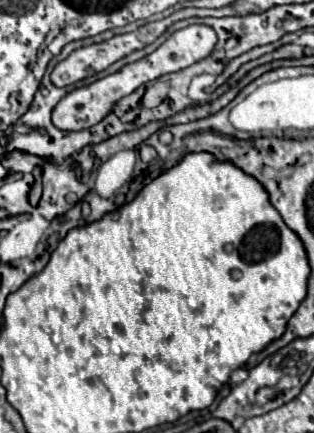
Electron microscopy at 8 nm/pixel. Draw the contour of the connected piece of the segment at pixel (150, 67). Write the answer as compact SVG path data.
M189 25L181 31L175 31L159 49L155 49L149 57L125 65L121 71L117 71L115 75L103 77L91 85L73 89L71 93L67 93L57 107L53 109L53 125L61 131L81 131L81 129L89 129L93 125L97 125L101 119L105 119L105 115L109 115L109 111L117 105L117 101L121 101L123 97L131 95L135 89L139 89L141 85L155 81L163 75L169 73L177 73L185 67L191 67L193 63L199 63L201 59L209 57L213 47L217 45L217 35L211 27L205 25Z

